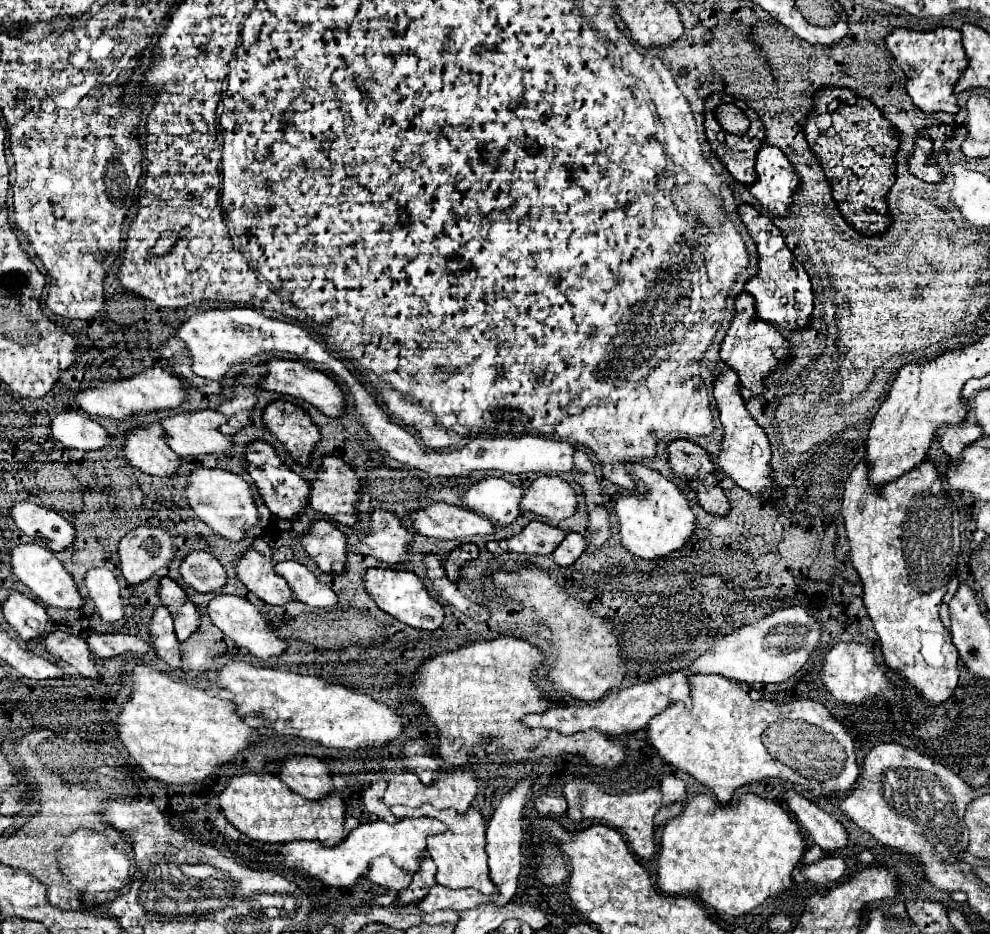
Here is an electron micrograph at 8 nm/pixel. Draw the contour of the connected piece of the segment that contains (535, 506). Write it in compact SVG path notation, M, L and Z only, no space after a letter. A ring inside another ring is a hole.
M541 476L533 480L523 494L521 510L529 510L549 522L559 522L575 514L577 510L575 488L559 476Z

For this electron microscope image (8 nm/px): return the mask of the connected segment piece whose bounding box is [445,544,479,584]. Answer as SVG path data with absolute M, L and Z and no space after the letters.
M465 544L457 550L453 550L445 562L445 568L447 568L447 576L451 576L451 580L455 580L455 584L461 580L461 574L459 574L459 568L471 560L477 560L479 558L479 548L475 544Z

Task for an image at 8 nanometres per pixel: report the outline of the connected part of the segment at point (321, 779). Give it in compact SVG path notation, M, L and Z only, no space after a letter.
M293 756L285 760L279 778L293 792L311 802L337 792L331 782L331 772L327 764L315 756L301 756L301 758Z

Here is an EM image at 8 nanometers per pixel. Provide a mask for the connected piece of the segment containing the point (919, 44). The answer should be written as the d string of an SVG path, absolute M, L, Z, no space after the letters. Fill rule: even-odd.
M897 28L887 36L887 48L891 50L897 64L907 72L907 92L913 98L915 106L923 112L947 112L957 114L957 96L953 86L959 82L959 76L967 68L969 60L961 42L961 32L955 28L937 28L933 32L913 32Z

